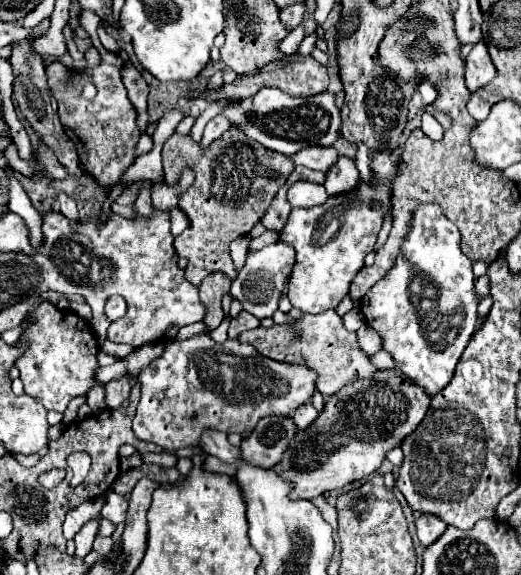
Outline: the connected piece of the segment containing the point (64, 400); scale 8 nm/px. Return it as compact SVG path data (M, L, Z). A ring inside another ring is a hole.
M42 301L28 317L18 339L18 345L24 347L24 355L16 361L24 391L38 399L48 411L64 413L74 397L86 395L90 387L98 385L94 379L98 371L98 339L88 323L60 311L50 301Z

